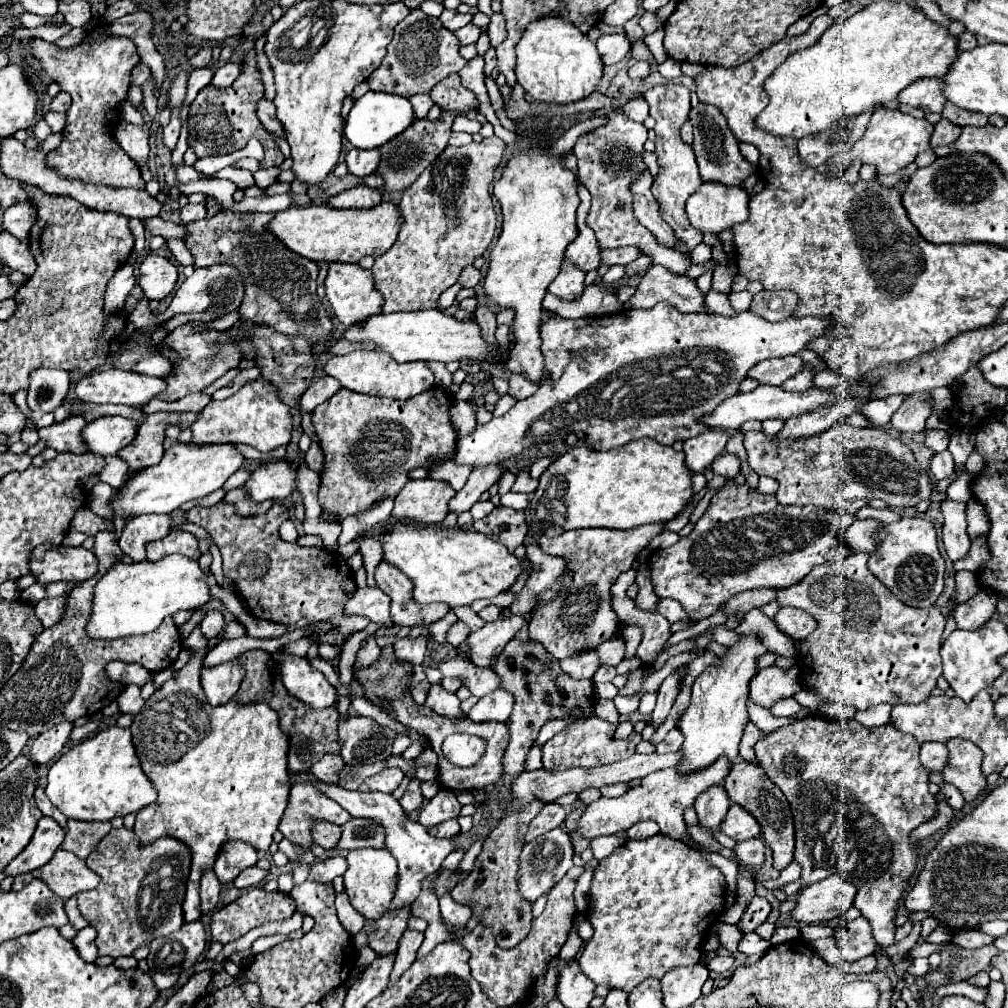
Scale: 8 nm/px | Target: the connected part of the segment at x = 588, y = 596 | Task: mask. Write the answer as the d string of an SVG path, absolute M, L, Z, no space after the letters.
M659 522L659 524L639 526L639 528L633 528L633 530L569 530L561 536L555 536L555 538L539 536L539 540L537 540L539 548L547 554L553 554L553 556L565 556L569 560L567 570L573 570L575 576L573 576L571 586L567 590L563 590L561 594L555 594L553 588L549 588L547 592L543 592L539 596L539 602L535 606L535 616L529 622L529 638L541 642L547 648L547 652L553 654L559 660L563 660L567 656L573 656L575 652L581 652L581 650L593 650L601 642L609 640L617 632L617 616L611 608L609 588L621 572L631 568L639 550L643 550L651 542L651 538L661 534L663 528L665 528L665 524Z

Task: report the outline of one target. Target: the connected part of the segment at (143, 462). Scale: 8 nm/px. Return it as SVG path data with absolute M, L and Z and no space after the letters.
M155 412L149 414L137 430L137 438L125 446L117 456L129 464L129 472L141 470L145 466L159 464L163 458L163 436L167 426L177 424L179 428L189 428L197 420L195 412Z

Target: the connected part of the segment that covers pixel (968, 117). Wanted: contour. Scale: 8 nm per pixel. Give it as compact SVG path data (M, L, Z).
M951 102L945 104L943 108L943 118L947 118L949 122L957 124L957 126L985 126L987 124L987 116L985 114L979 114L979 112L969 112L969 110L963 110Z

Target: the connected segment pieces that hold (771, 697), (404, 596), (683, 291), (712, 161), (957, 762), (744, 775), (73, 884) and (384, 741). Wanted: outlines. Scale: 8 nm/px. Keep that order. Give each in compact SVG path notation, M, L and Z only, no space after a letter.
M769 666L753 676L749 684L749 698L759 706L771 708L779 698L789 698L803 688L799 668L781 670L777 666Z
M381 562L375 570L375 582L377 586L391 598L391 618L397 628L403 626L417 626L417 624L431 624L439 618L443 618L451 608L445 604L431 604L431 606L419 606L411 600L411 584L397 566L389 566L387 562Z
M657 264L647 268L631 300L629 304L635 308L651 308L657 302L669 302L679 312L705 312L703 294L697 290L695 280L665 270Z
M699 102L691 110L689 118L691 118L693 130L695 130L693 152L697 156L701 180L703 182L719 182L719 184L725 184L725 186L741 186L743 180L749 176L749 162L739 152L739 140L729 130L725 116L717 110L717 106Z
M951 738L945 746L949 750L949 762L945 764L943 778L961 790L965 802L977 800L987 788L985 774L981 774L981 750L961 738Z
M739 760L731 768L723 786L725 786L731 802L741 804L759 822L759 826L763 830L763 838L773 852L773 868L785 868L793 860L793 846L795 846L793 816L791 816L791 808L789 808L785 794L781 794L781 790L777 790L777 786L773 786L773 782L769 782L769 776L765 774L765 770L761 770L759 764L747 762L747 760Z
M61 848L53 854L53 858L45 866L27 874L17 874L13 882L13 890L15 892L23 890L33 878L45 880L47 886L63 900L69 900L77 892L93 890L99 884L99 876L85 866L85 860Z
M347 716L339 720L339 746L345 764L369 764L385 760L391 754L395 732L371 718Z

